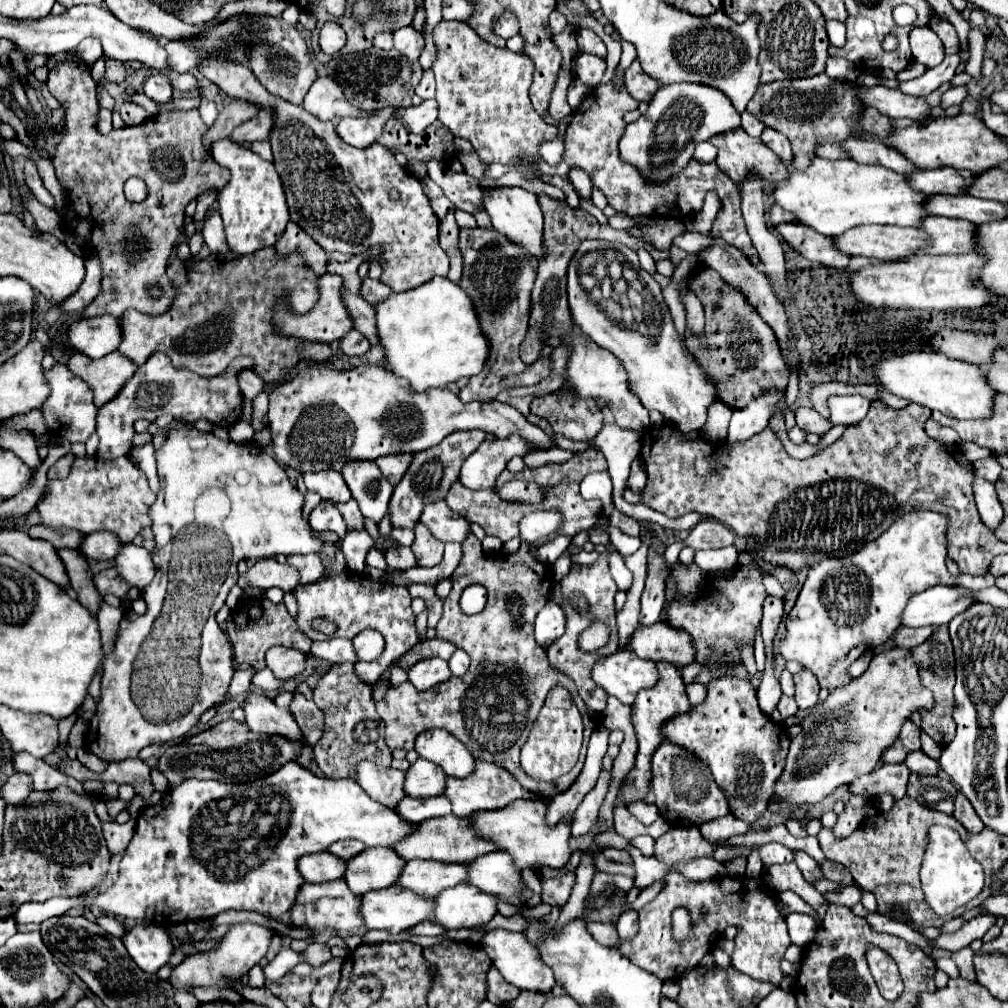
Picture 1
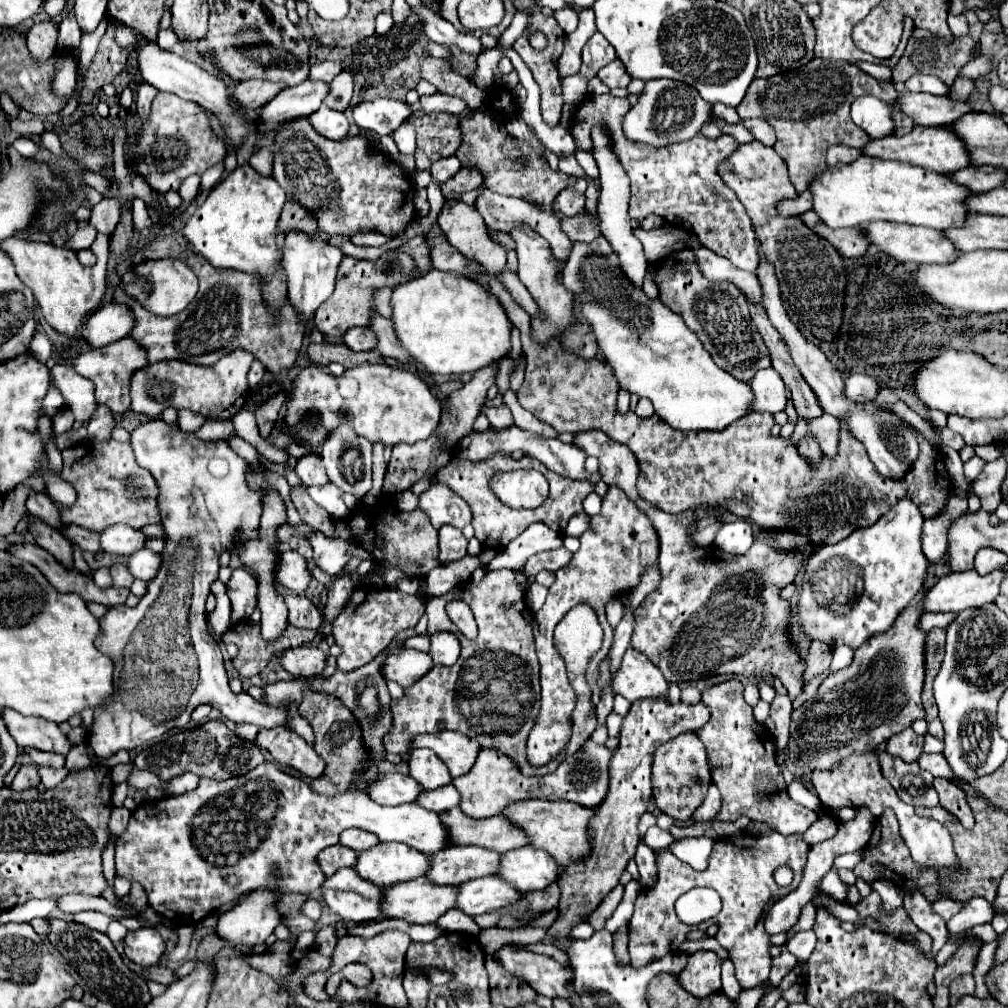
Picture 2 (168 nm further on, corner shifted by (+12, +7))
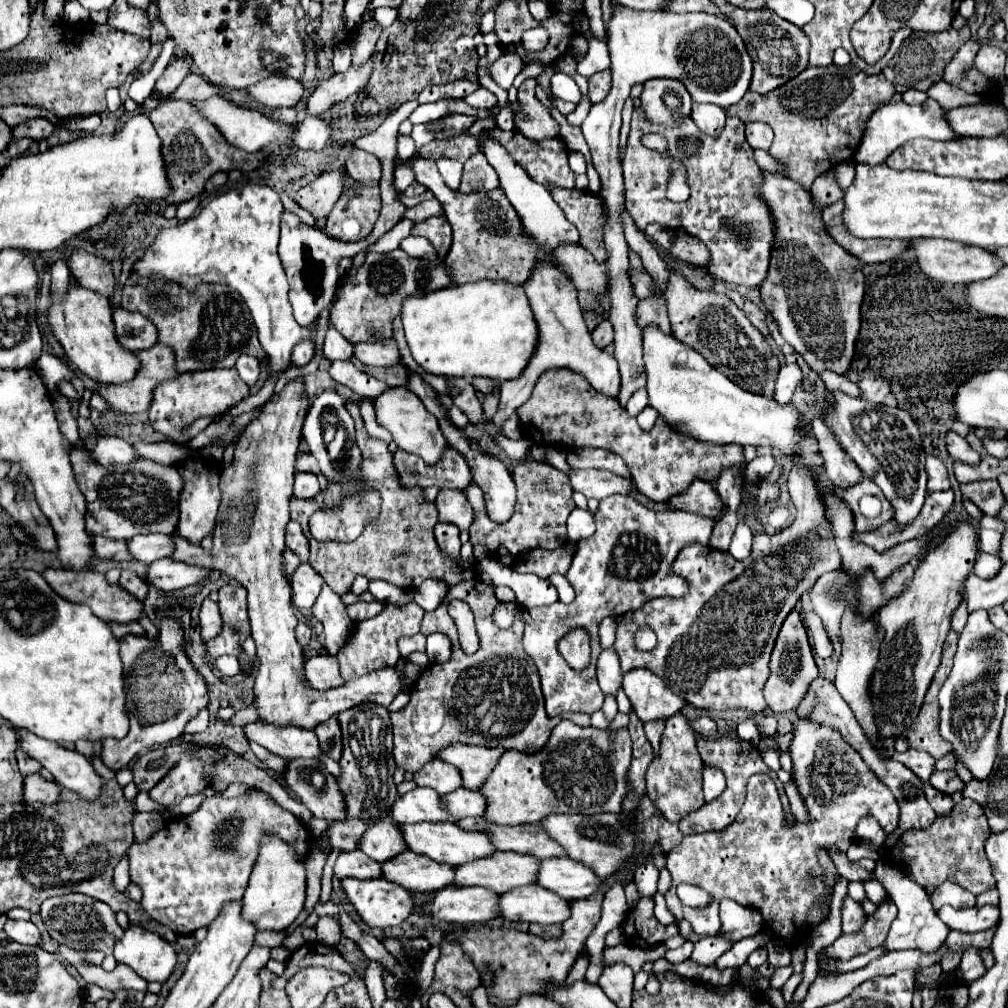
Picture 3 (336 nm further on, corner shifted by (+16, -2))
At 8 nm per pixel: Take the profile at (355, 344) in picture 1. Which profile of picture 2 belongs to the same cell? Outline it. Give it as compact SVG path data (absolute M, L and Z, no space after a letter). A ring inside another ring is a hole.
M350 328L344 334L344 344L354 352L368 352L376 348L376 336L366 328Z

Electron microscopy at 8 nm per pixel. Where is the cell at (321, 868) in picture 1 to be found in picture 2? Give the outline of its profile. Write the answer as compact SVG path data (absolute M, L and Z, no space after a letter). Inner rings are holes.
M334 844L330 848L324 848L318 856L318 864L322 868L322 872L326 876L332 876L336 874L338 868L344 868L344 866L354 866L356 864L356 858L358 858L358 852L356 850L348 850L346 846L340 846L340 844Z

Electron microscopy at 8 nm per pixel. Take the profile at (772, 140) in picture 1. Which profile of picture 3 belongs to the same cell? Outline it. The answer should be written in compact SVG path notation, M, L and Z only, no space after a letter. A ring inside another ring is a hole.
M746 123L746 141L766 151L772 145L772 129L766 123Z

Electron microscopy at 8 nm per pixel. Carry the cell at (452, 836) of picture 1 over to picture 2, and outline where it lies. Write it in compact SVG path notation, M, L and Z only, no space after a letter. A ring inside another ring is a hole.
M460 808L440 812L440 820L448 826L452 834L454 844L474 844L480 848L496 850L496 852L508 852L514 848L528 846L528 836L518 826L512 826L508 818L504 816L492 816L492 818L470 818Z

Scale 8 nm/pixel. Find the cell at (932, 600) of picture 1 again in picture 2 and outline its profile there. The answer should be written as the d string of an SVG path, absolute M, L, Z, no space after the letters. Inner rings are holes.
M1002 568L980 576L976 570L952 572L942 576L926 592L926 612L960 612L994 602L1000 594Z

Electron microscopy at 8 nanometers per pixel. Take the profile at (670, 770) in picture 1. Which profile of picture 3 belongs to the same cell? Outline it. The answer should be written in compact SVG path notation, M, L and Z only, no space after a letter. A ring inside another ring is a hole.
M678 711L666 721L666 729L662 733L660 743L660 755L650 763L646 771L646 795L670 823L680 823L688 813L704 805L702 771L704 765L700 753L696 751L696 733L688 727L686 715Z

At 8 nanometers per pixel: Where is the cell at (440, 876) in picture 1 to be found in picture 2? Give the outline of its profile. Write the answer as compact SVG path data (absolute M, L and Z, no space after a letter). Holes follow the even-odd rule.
M452 846L430 856L432 868L426 876L434 884L460 884L496 874L500 858L500 852L484 850L480 846Z

